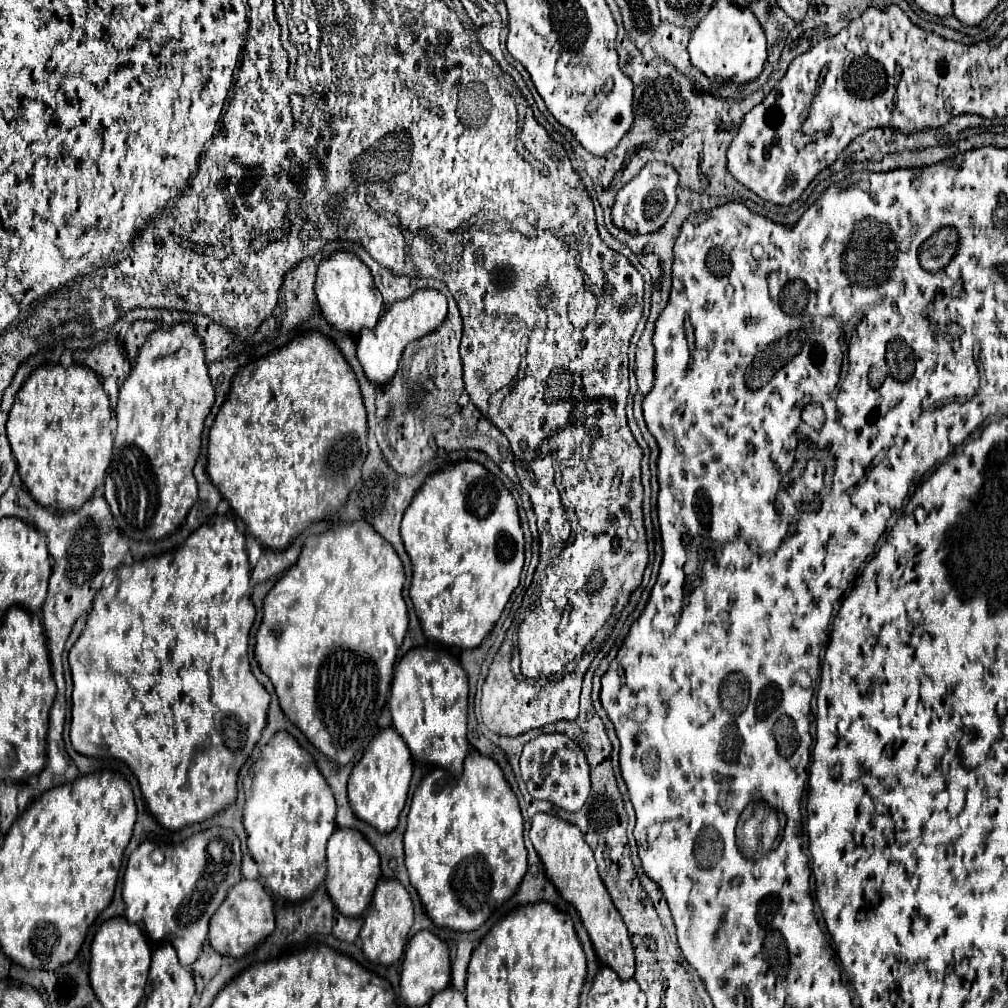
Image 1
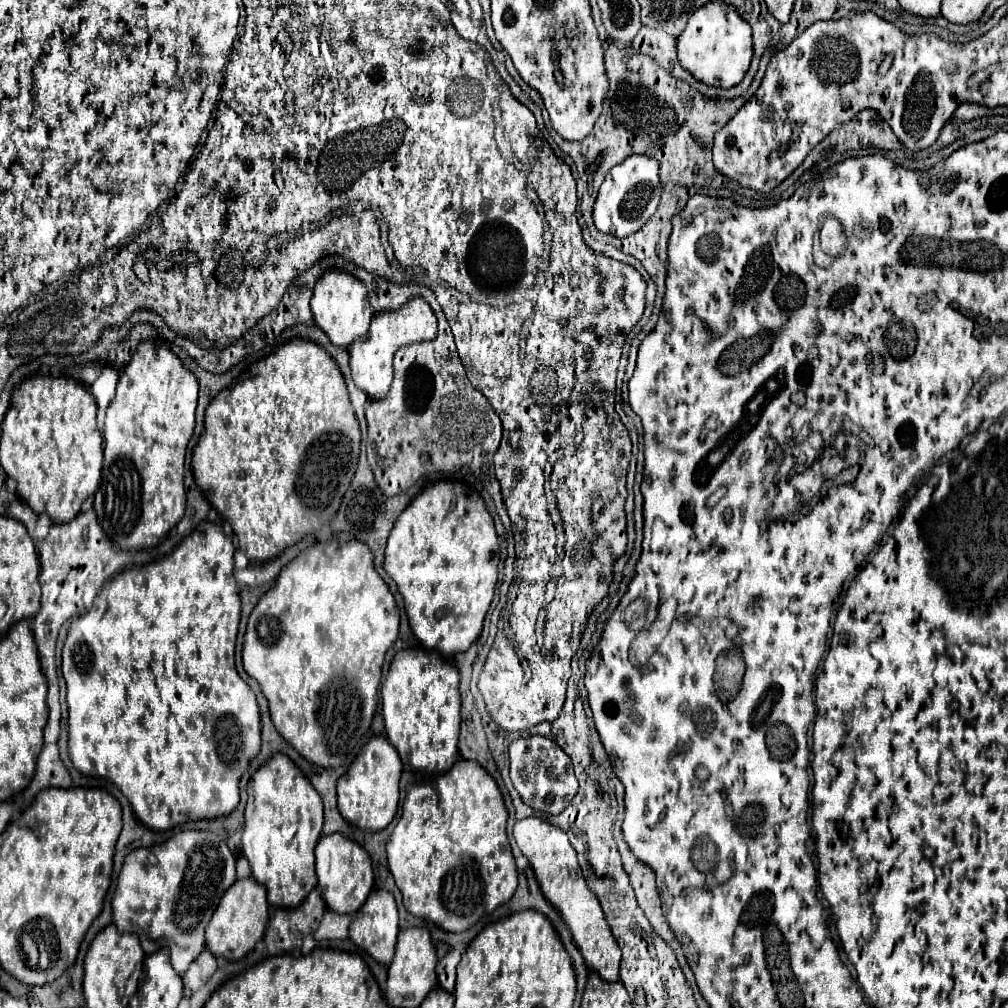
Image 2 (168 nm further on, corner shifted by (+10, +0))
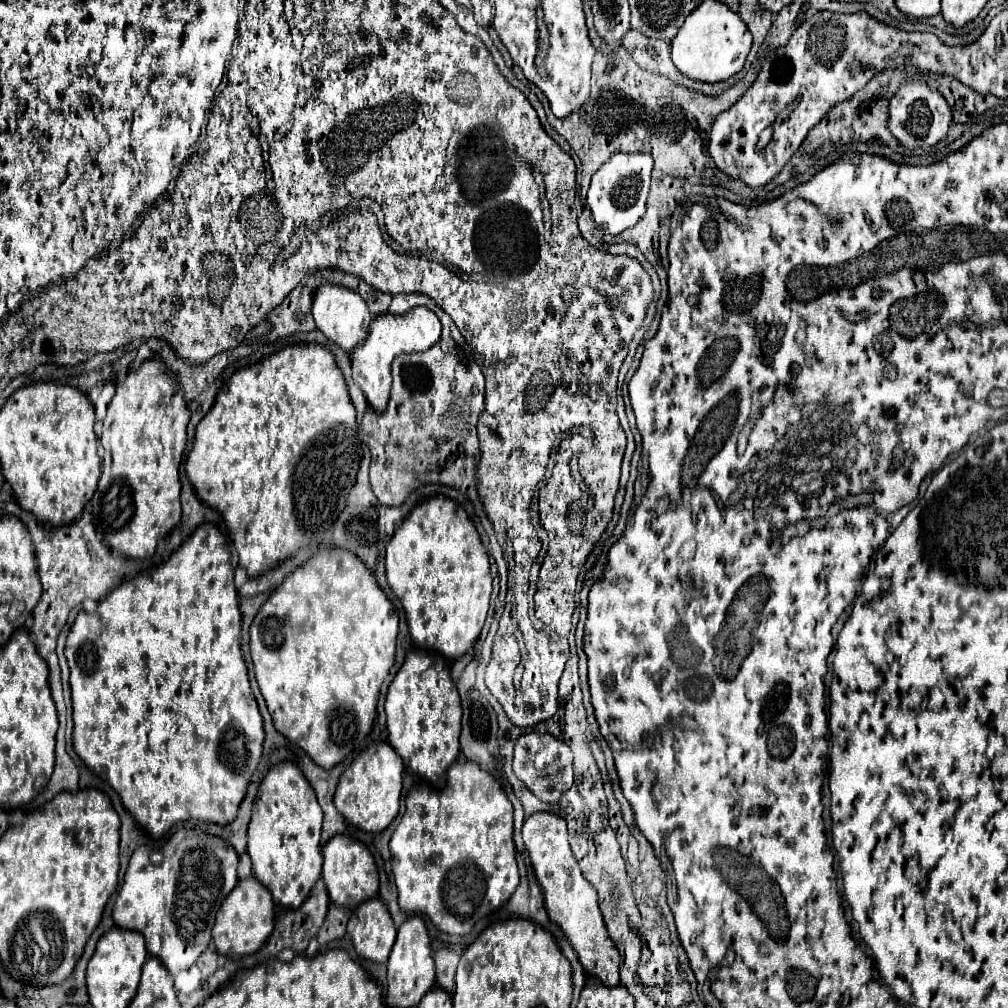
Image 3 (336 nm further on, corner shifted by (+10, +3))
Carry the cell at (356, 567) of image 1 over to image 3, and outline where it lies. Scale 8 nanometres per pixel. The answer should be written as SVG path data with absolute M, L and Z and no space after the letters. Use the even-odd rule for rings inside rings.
M338 547L320 549L296 571L286 575L260 607L250 627L252 665L276 731L304 749L316 765L324 769L338 765L372 729L378 691L394 665L396 635L398 613L394 613L394 605L368 567L350 551Z

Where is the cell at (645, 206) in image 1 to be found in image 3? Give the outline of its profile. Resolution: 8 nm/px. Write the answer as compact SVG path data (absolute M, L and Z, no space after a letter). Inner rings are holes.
M616 153L594 173L586 201L598 229L610 235L620 235L646 213L652 167L654 159L648 153Z

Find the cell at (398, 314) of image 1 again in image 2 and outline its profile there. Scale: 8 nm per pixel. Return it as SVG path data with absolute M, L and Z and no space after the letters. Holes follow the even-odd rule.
M412 298L408 300L402 308L394 312L378 312L372 318L372 326L368 330L368 336L358 338L352 342L348 348L350 352L350 370L352 370L352 380L354 384L364 390L372 400L382 400L392 384L392 358L400 346L416 344L416 342L426 342L436 338L436 316L428 302L422 298Z

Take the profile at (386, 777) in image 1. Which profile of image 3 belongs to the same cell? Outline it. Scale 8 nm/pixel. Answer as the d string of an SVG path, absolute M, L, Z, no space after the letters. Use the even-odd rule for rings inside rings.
M384 741L370 743L354 761L352 765L340 775L336 793L334 793L334 805L340 811L340 815L352 823L354 827L368 831L368 833L380 833L384 831L398 815L400 807L400 791L402 791L402 771L404 763L396 751Z

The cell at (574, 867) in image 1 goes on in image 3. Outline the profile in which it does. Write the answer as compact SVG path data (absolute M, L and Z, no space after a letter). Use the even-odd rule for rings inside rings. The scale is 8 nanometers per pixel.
M534 813L522 825L522 839L528 849L536 879L544 893L544 903L550 919L558 923L564 935L570 939L580 963L584 969L598 977L604 985L614 987L620 983L618 967L620 967L620 953L612 943L608 929L602 921L602 913L598 907L598 893L596 889L584 879L576 857L568 843L568 829L566 821L556 813Z

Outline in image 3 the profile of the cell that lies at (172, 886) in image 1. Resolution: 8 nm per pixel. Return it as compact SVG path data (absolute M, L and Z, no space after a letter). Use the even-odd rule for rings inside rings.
M178 829L158 849L162 853L160 863L152 863L152 859L150 859L152 851L154 851L152 847L142 845L132 853L126 875L124 875L124 883L122 883L116 903L114 903L112 917L120 929L140 931L146 939L148 953L158 957L166 965L166 969L172 975L176 975L180 971L190 969L196 963L196 959L206 951L206 947L210 943L210 931L212 931L216 913L218 913L222 901L226 899L226 895L238 883L238 875L236 875L238 853L224 839L204 833L204 831L196 831L196 829Z

